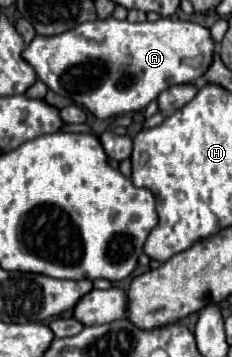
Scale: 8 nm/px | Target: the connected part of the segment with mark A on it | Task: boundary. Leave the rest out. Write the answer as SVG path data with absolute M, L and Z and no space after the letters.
M108 17L108 19L96 19L94 23L92 21L80 23L72 31L60 35L52 35L52 37L36 35L32 43L24 49L22 57L34 67L38 79L44 81L48 89L52 89L58 95L70 97L74 103L84 105L98 119L108 119L112 115L144 109L172 83L174 85L196 83L210 67L212 53L214 53L214 41L210 39L210 31L198 23L170 19L170 17L158 19L156 23L150 21L130 23L130 21L118 21L114 17Z

